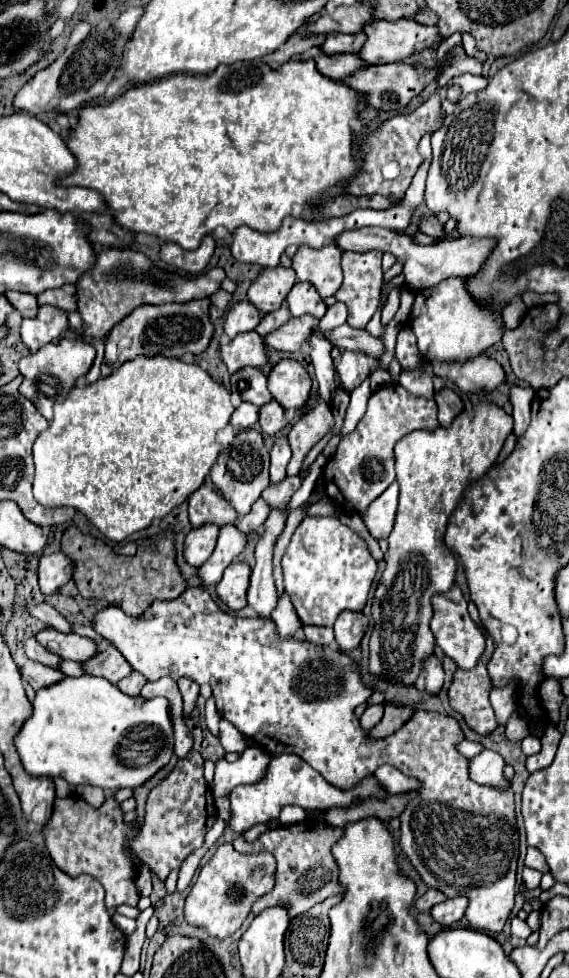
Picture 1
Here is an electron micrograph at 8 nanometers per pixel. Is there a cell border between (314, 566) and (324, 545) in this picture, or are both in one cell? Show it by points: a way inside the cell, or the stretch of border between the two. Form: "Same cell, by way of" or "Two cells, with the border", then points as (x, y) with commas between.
Same cell, by way of (321, 556)

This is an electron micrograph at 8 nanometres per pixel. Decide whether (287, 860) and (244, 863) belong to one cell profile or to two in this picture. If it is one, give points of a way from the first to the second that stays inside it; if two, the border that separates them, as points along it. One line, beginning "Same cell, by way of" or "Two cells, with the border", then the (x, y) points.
Two cells, with the border (232, 844), (238, 852), (244, 854), (273, 854), (277, 862), (275, 884), (272, 891), (260, 896), (252, 904), (251, 911)

